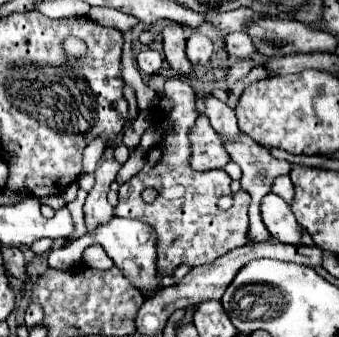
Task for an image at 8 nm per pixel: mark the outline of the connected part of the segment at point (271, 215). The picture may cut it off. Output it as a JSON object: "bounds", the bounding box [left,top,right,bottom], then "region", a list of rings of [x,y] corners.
{"bounds":[260,193,302,245],"region":[[[268,193],[268,197],[260,201],[260,215],[268,233],[276,241],[290,243],[290,245],[300,243],[302,227],[298,225],[298,221],[290,213],[290,205],[282,197]]]}

